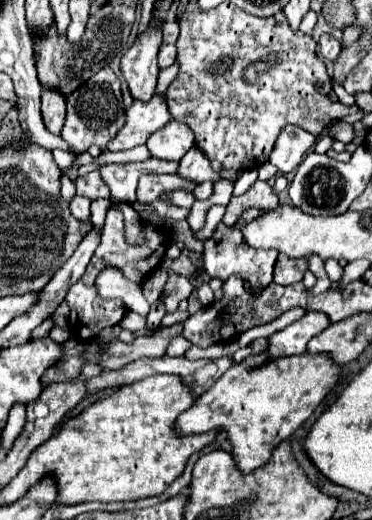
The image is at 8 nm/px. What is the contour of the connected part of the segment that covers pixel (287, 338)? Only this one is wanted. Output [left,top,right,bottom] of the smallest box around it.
[265,313,329,357]

